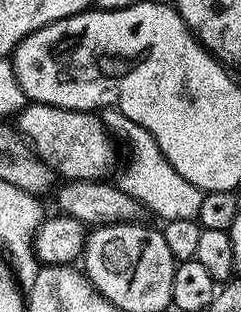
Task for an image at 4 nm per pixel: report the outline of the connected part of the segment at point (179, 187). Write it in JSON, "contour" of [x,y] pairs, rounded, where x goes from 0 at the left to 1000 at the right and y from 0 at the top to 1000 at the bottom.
{"contour":[[[544,397],[539,420],[556,452],[556,516],[527,535],[523,548],[490,574],[490,596],[523,622],[548,622],[556,635],[581,638],[610,657],[618,673],[639,673],[672,689],[676,705],[722,705],[730,699],[780,699],[809,705],[842,644],[842,615],[780,587],[722,535],[693,516],[660,478],[635,433],[606,410]]]}

